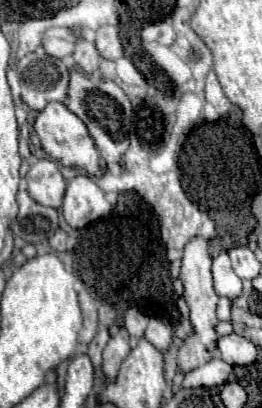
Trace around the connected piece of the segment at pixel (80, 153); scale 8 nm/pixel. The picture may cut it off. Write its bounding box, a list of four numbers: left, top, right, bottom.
[34,102,102,176]

